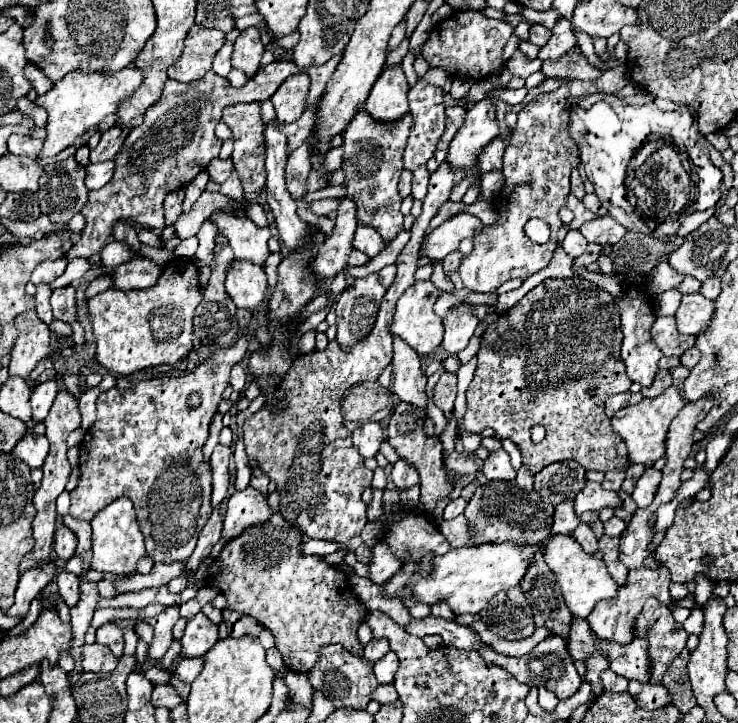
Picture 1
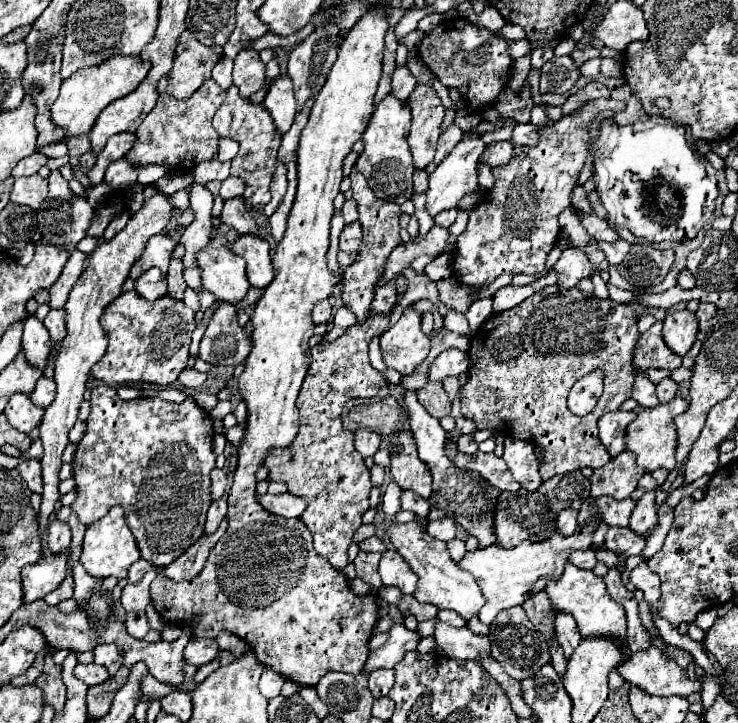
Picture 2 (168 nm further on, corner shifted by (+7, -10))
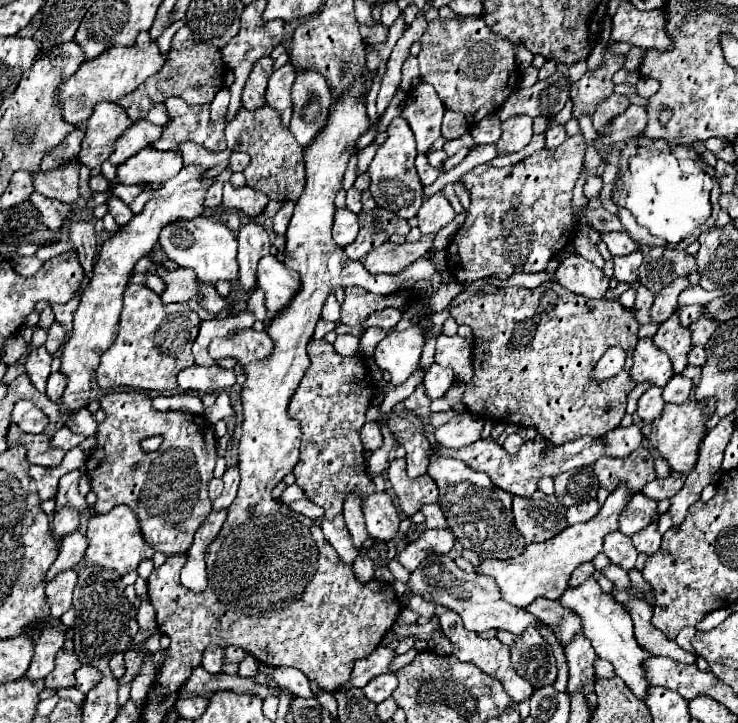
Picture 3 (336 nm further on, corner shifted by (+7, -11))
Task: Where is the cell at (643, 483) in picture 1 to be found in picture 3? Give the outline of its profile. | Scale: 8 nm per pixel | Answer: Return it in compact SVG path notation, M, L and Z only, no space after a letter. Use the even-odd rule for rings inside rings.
M657 522L649 524L645 530L637 532L633 538L633 546L639 554L655 554L661 548L661 534L657 532Z

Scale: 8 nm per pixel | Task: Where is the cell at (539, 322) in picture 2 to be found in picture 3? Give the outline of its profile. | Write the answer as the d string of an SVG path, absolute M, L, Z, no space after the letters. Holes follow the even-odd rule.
M545 280L537 288L497 288L495 294L475 292L463 304L453 306L451 316L457 324L467 324L473 330L475 376L463 394L469 412L503 424L535 426L539 436L553 444L571 442L581 436L597 438L619 426L625 416L627 396L635 388L635 382L629 376L631 356L639 340L639 322L635 320L633 310L625 310L619 302L591 300L573 294L561 288L557 280ZM611 346L625 348L625 366L617 376L597 382L593 378L593 368Z

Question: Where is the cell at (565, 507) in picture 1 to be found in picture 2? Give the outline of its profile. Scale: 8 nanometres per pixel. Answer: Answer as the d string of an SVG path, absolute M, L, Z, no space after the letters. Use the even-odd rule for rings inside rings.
M565 509L557 515L557 531L561 535L573 535L573 531L577 529L577 511L573 509Z

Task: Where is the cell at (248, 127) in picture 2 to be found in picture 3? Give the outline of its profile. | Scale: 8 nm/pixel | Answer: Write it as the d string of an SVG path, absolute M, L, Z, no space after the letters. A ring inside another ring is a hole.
M265 106L253 112L241 108L237 118L231 124L227 124L225 138L229 150L247 152L251 156L251 164L243 172L247 178L247 186L267 194L271 200L299 200L305 188L303 148L297 144L293 134L281 126L281 114L275 108Z

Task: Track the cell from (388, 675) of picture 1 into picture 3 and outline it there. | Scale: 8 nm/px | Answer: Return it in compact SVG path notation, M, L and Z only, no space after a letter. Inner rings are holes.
M385 674L385 676L377 676L373 678L365 688L363 694L373 702L373 704L381 704L383 700L387 700L393 690L397 688L397 678L395 674Z

